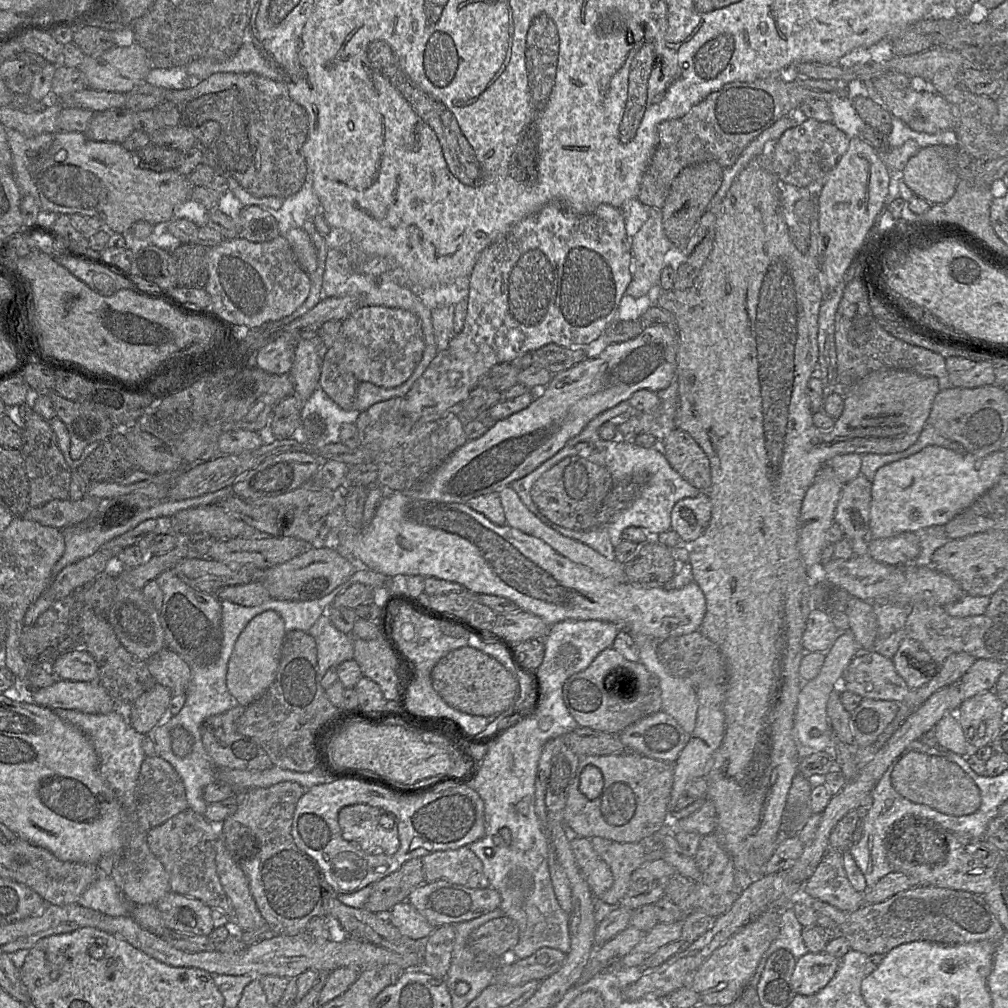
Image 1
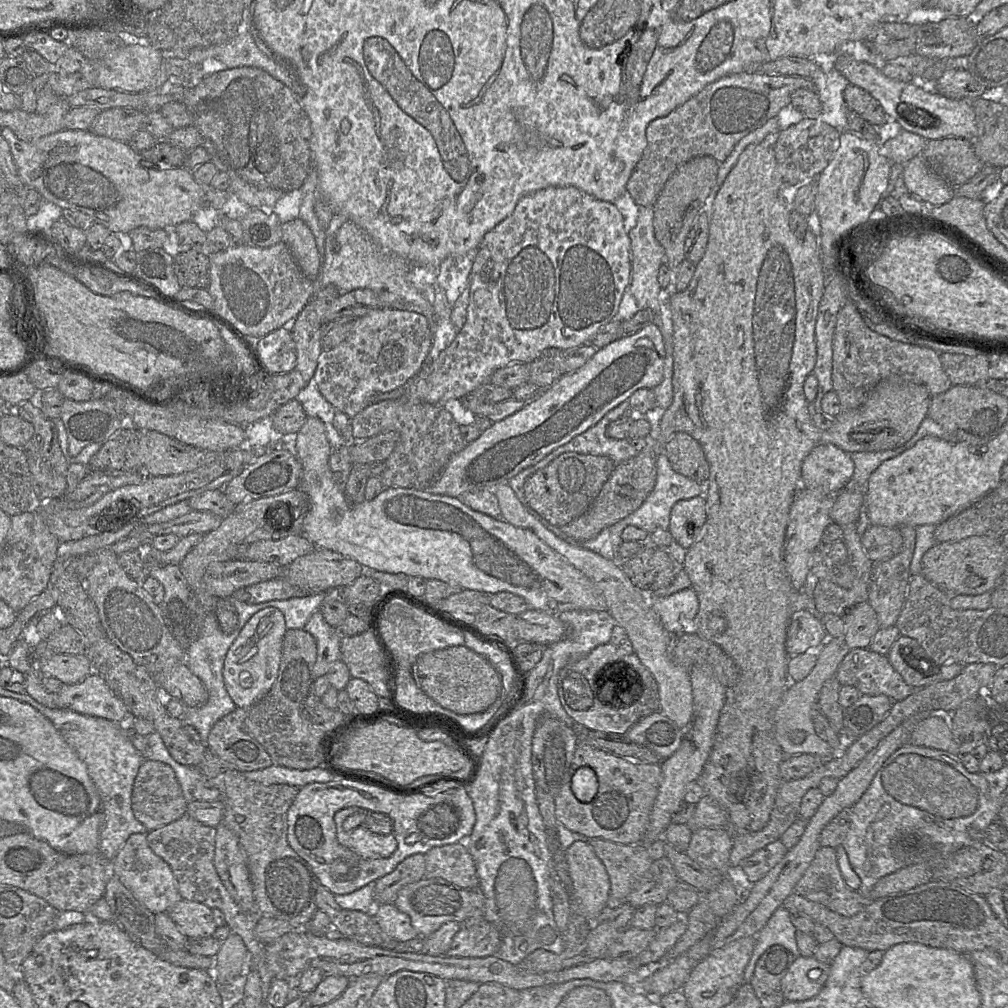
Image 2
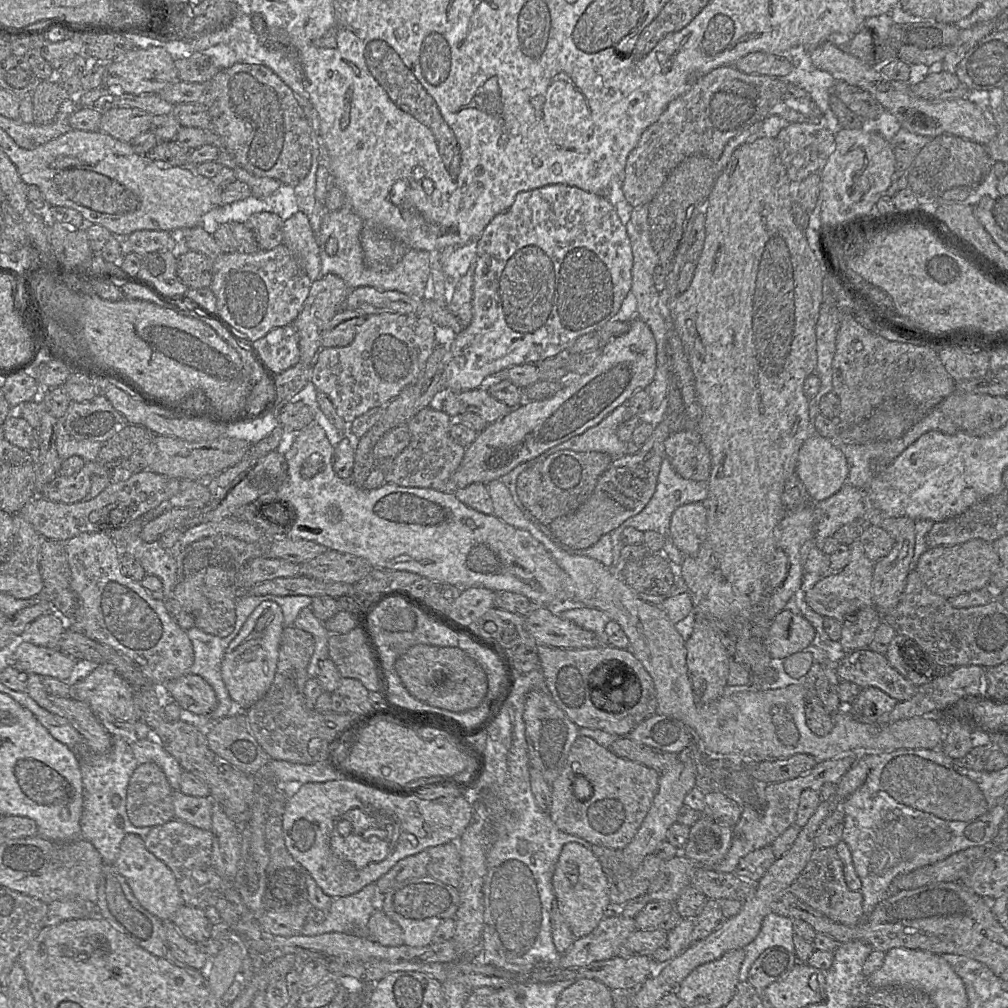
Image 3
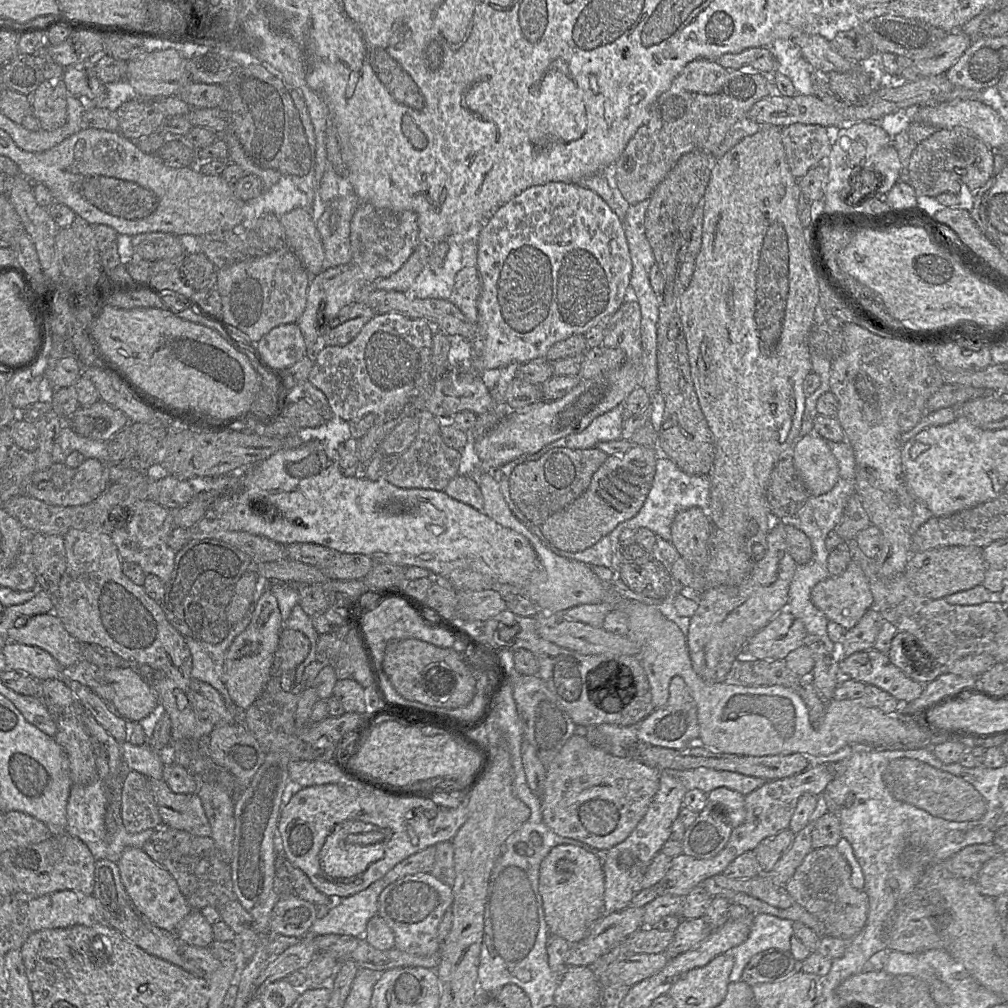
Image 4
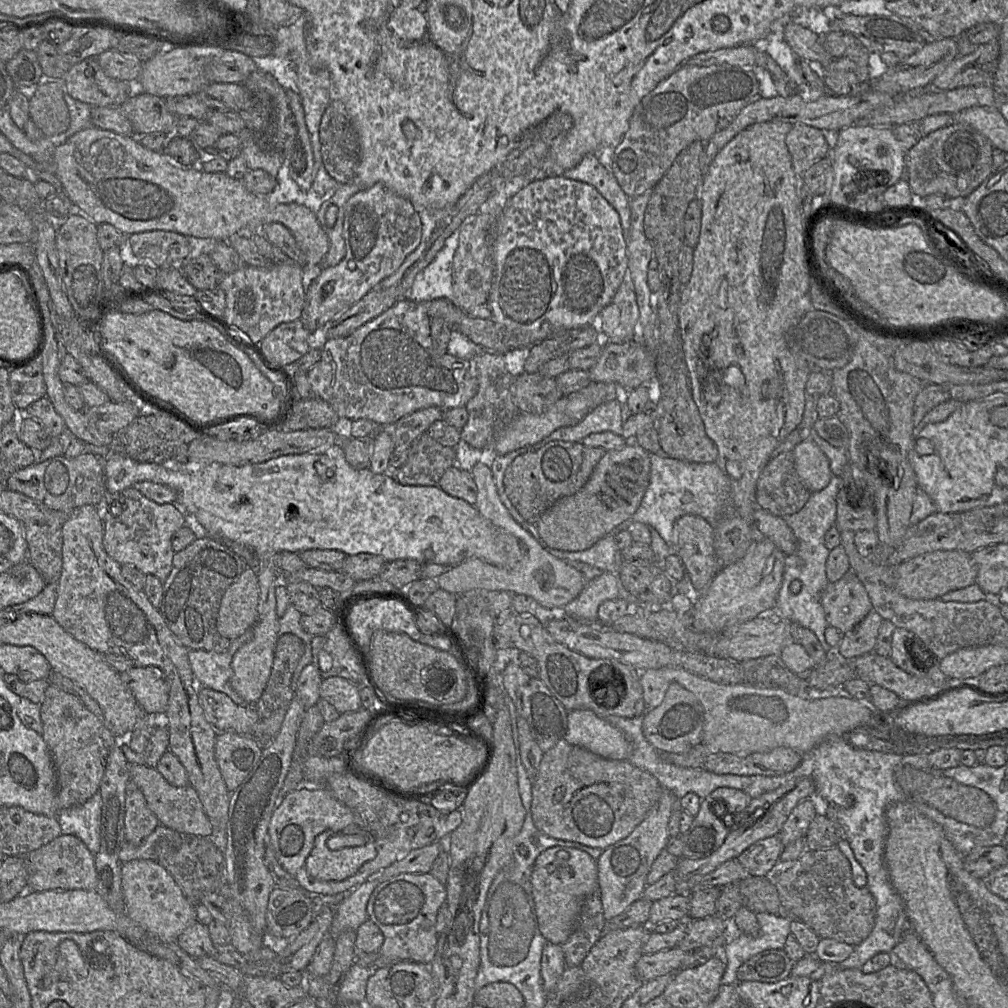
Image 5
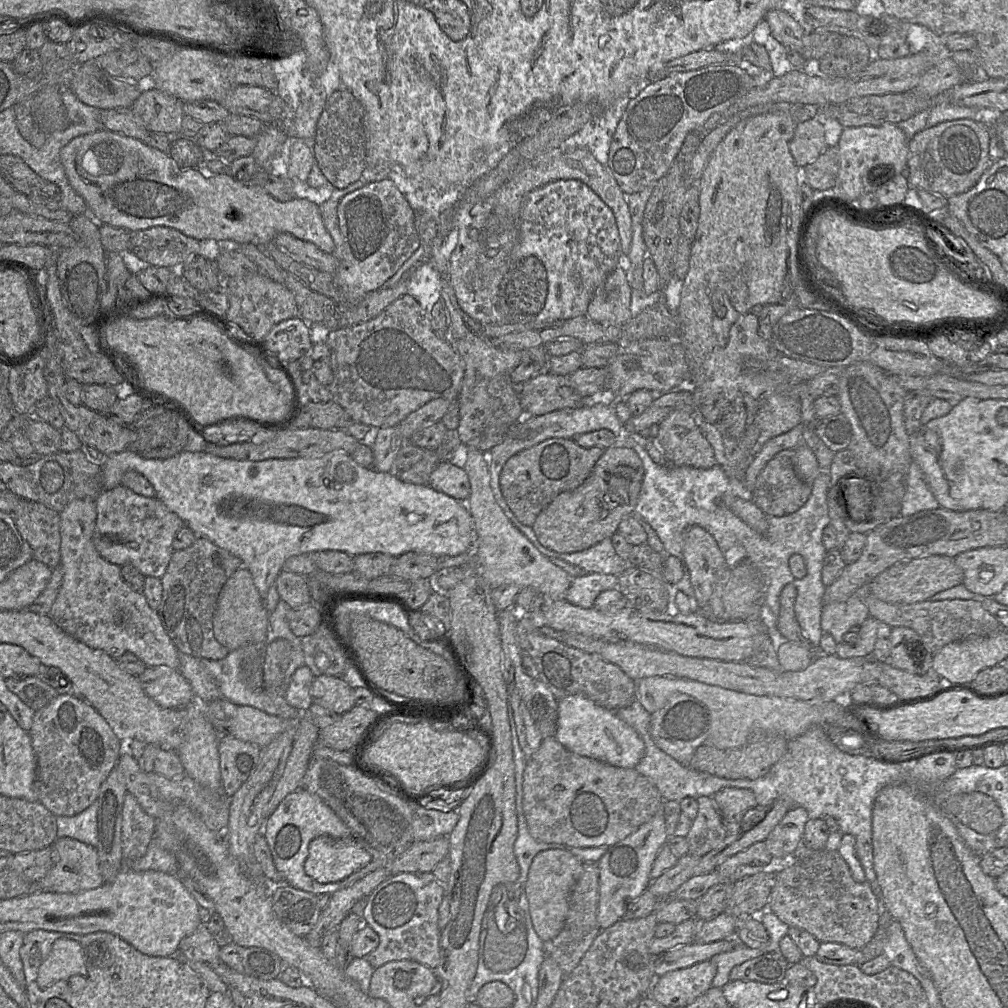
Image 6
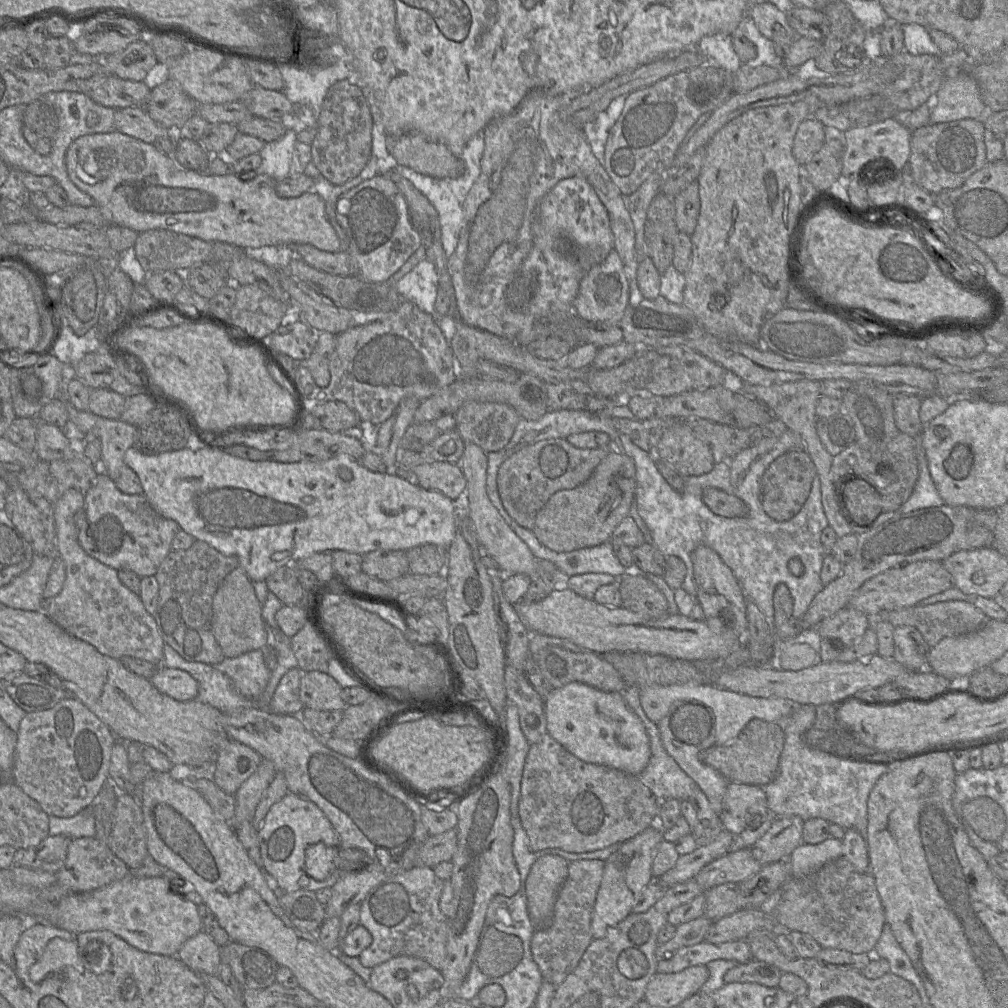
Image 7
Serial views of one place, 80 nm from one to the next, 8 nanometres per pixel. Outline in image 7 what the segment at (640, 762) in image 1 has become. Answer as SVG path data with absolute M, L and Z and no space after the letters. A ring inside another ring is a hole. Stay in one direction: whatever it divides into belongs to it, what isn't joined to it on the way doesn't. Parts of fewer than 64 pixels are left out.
M548 733L541 741L530 745L521 778L519 817L529 838L531 851L559 848L569 853L584 853L623 843L657 824L660 800L638 776L584 762L560 745Z

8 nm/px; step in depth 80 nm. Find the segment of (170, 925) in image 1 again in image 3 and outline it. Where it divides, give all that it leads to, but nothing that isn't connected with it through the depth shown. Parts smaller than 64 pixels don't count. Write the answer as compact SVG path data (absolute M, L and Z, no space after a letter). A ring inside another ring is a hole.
M183 904L174 914L172 921L179 932L193 943L202 942L211 937L213 924L202 908Z

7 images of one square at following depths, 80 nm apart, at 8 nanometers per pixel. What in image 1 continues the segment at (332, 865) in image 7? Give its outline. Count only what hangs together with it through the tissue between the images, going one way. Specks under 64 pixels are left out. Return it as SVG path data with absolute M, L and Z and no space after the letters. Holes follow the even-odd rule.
M354 804L343 807L338 814L338 823L342 831L342 836L346 841L355 842L366 853L383 853L385 855L393 855L400 847L398 836L398 828L395 818L395 824L392 827L385 827L380 823L382 816L391 814L384 810L367 804Z

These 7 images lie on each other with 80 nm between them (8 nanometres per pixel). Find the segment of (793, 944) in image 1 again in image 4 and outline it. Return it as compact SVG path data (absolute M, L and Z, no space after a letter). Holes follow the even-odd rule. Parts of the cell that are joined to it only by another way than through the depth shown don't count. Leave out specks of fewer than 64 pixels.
M755 914L748 938L725 953L734 957L729 981L741 981L745 966L754 955L760 952L768 949L790 951L793 922L769 914Z

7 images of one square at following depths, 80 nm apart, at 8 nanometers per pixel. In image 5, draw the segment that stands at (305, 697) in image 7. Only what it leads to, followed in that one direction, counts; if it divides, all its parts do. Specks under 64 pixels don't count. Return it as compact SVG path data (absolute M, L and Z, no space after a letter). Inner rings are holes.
M342 677L323 679L319 693L320 698L332 704L340 714L354 712L362 707L358 686Z

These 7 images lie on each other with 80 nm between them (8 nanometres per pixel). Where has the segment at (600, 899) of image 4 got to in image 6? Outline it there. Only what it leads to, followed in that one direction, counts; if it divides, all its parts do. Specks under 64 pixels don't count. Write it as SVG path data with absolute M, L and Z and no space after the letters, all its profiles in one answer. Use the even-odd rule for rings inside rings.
M546 850L534 857L528 872L525 893L533 927L543 942L553 939L562 930L569 910L569 897L582 869L583 862L565 850Z

